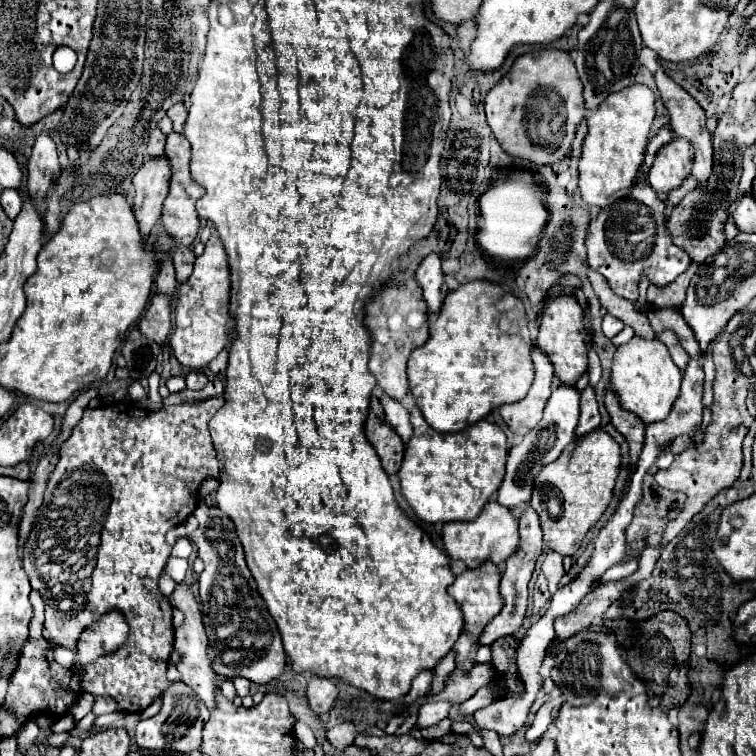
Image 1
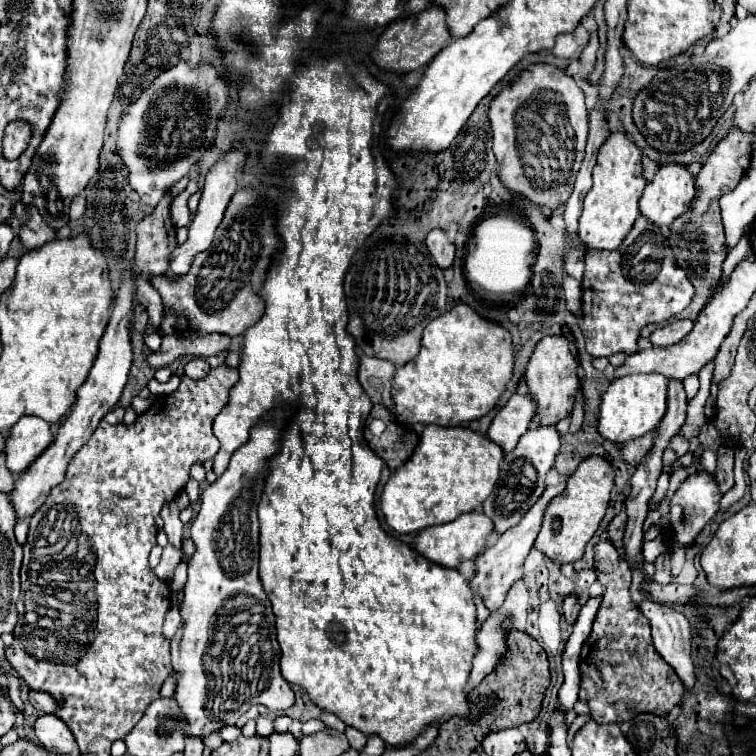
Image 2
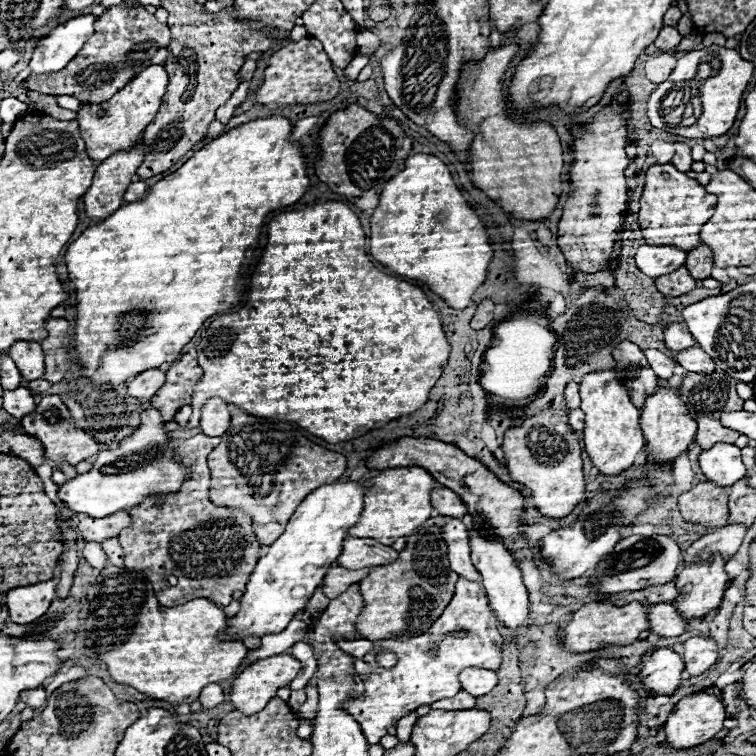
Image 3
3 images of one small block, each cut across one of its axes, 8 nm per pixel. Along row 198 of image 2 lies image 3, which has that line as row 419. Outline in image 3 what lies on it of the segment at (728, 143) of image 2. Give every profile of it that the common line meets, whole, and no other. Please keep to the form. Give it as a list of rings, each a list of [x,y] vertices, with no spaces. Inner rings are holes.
[[[712,372],[708,376],[696,376],[696,374],[686,374],[684,380],[682,380],[682,386],[680,386],[680,398],[684,400],[684,404],[688,406],[688,412],[690,416],[696,420],[698,424],[698,432],[696,432],[696,444],[702,448],[702,450],[708,450],[712,448],[714,444],[718,442],[728,442],[732,444],[740,432],[736,430],[728,430],[720,424],[720,414],[722,412],[736,412],[742,408],[744,400],[736,394],[736,380],[732,376],[728,376],[726,372]]]

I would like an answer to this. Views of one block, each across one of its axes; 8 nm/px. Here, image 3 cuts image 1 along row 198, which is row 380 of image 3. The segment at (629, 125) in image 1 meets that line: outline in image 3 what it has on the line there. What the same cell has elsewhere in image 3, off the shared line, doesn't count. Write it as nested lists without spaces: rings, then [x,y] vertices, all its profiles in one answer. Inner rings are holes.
[[[616,370],[590,372],[580,382],[582,410],[586,414],[584,420],[584,450],[594,462],[594,466],[604,476],[616,476],[628,470],[634,464],[636,454],[644,446],[642,430],[640,430],[640,408],[630,402],[630,396],[620,380],[616,380]]]

